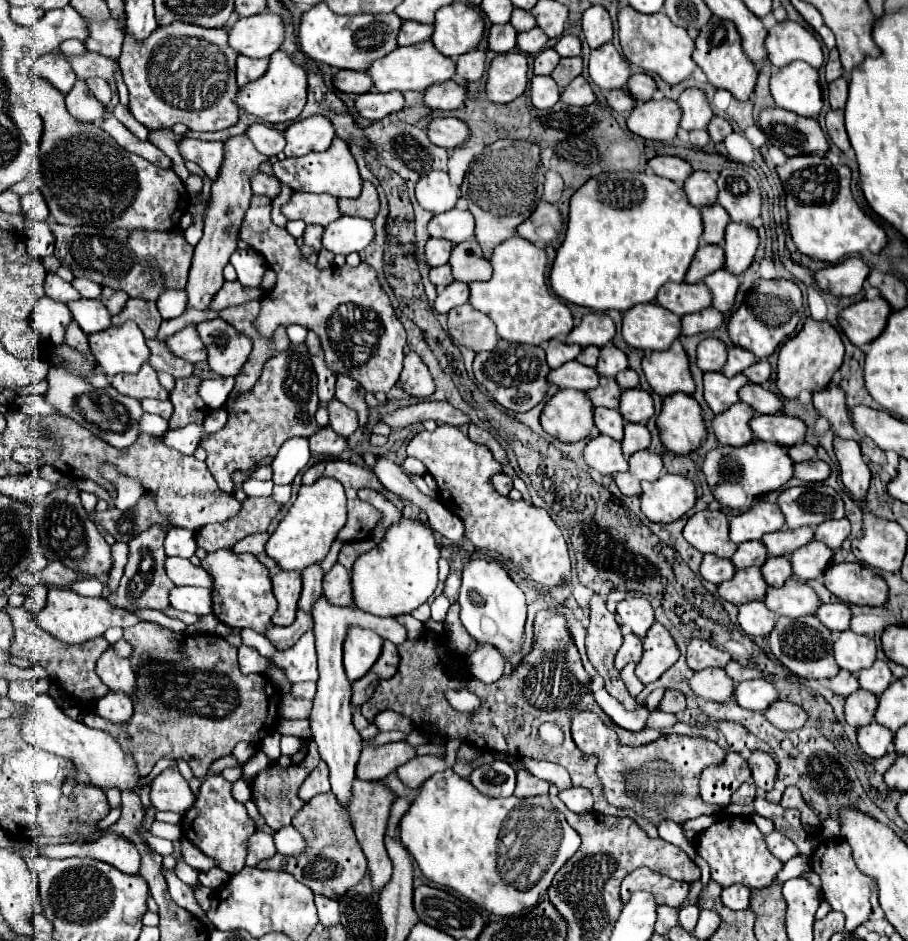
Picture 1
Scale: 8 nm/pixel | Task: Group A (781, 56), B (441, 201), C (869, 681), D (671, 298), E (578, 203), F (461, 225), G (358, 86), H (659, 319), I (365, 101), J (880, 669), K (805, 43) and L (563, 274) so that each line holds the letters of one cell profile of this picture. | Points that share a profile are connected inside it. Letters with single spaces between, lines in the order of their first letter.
A K
B
C J
D
E L
F
G
H
I

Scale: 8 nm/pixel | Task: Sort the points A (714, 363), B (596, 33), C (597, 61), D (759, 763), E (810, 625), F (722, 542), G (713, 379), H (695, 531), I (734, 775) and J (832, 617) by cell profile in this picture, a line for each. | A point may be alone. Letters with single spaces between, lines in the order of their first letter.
A
B
C
D
E
F H
G
I
J

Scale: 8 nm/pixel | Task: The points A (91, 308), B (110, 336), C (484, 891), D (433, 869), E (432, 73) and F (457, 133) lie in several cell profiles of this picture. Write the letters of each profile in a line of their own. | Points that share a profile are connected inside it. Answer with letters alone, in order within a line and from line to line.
A
B
C D
E
F

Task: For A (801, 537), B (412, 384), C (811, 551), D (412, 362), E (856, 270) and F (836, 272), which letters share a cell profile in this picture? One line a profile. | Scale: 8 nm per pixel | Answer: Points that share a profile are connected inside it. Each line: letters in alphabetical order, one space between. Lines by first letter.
A
B D
C
E F

